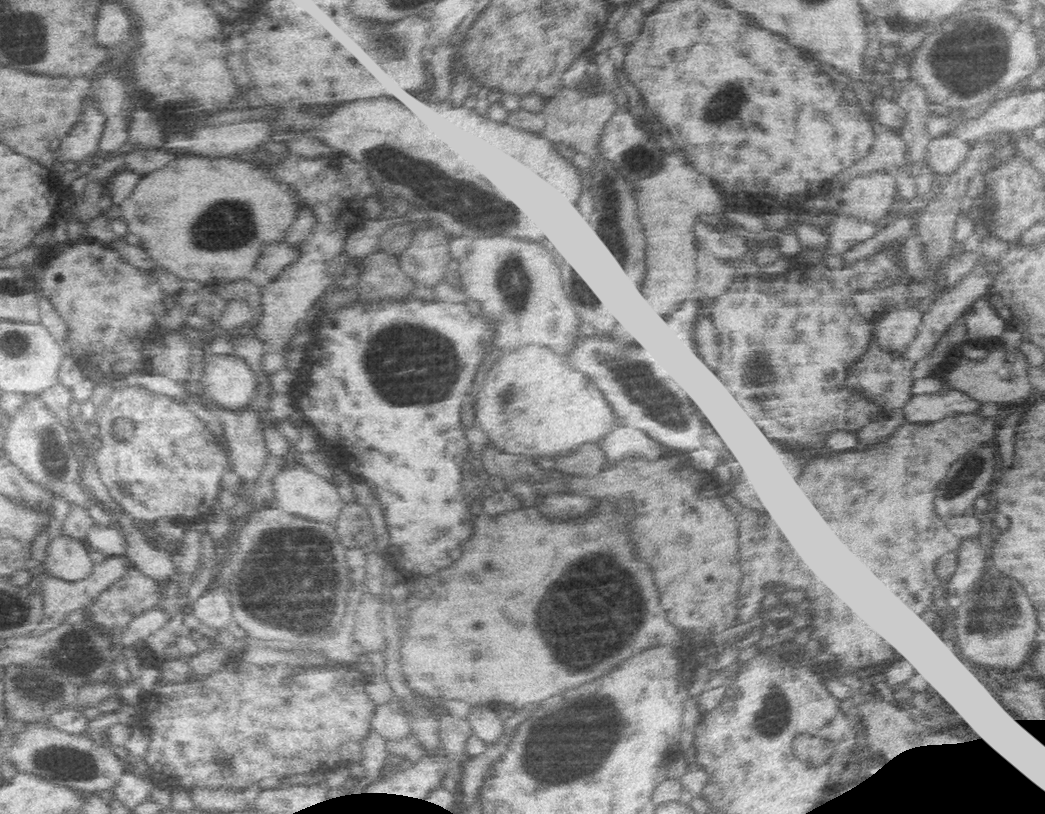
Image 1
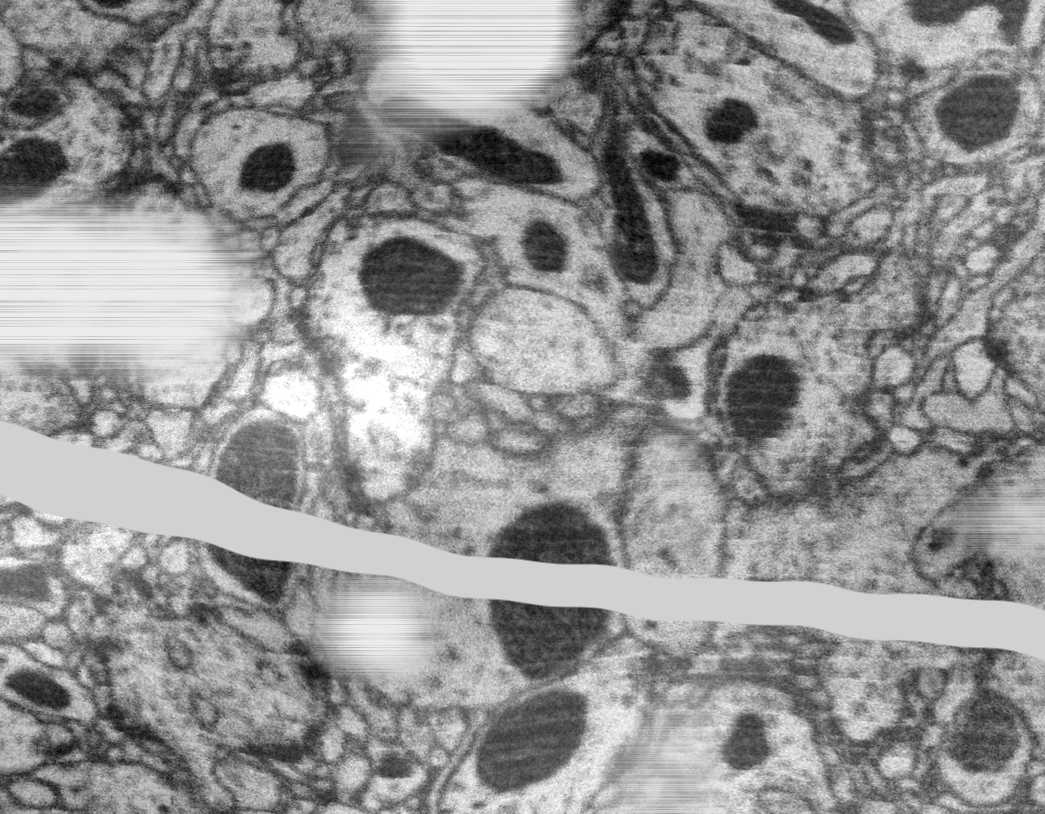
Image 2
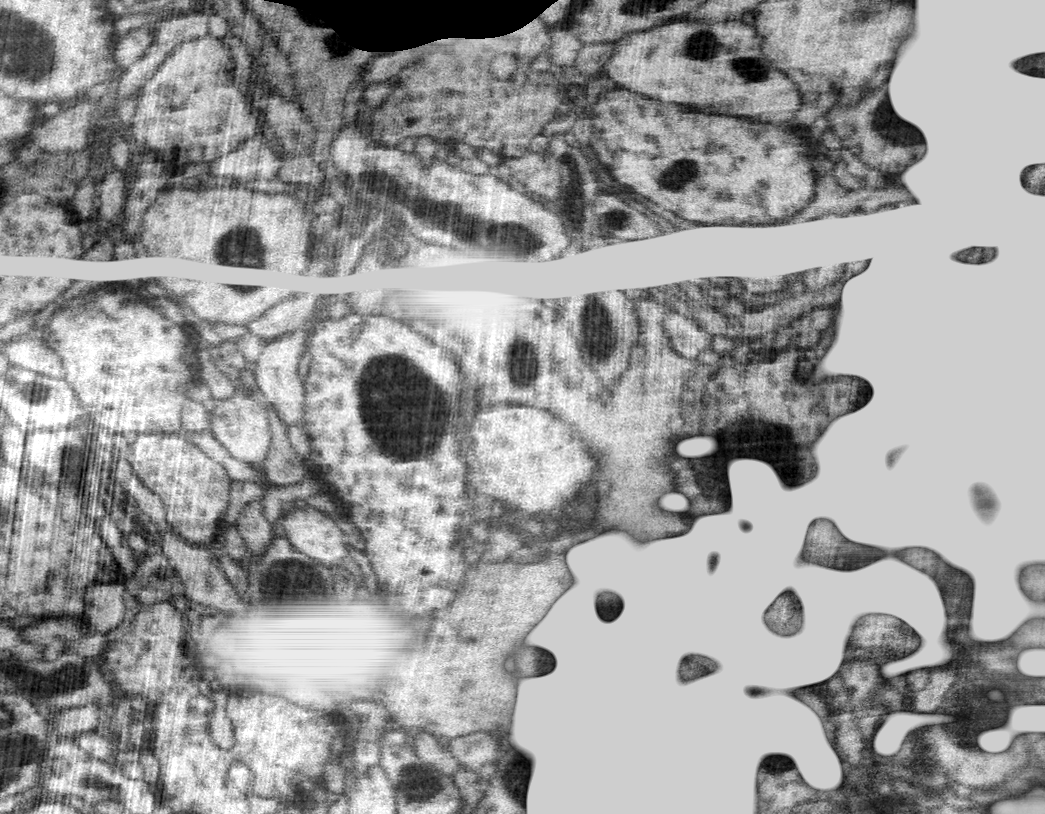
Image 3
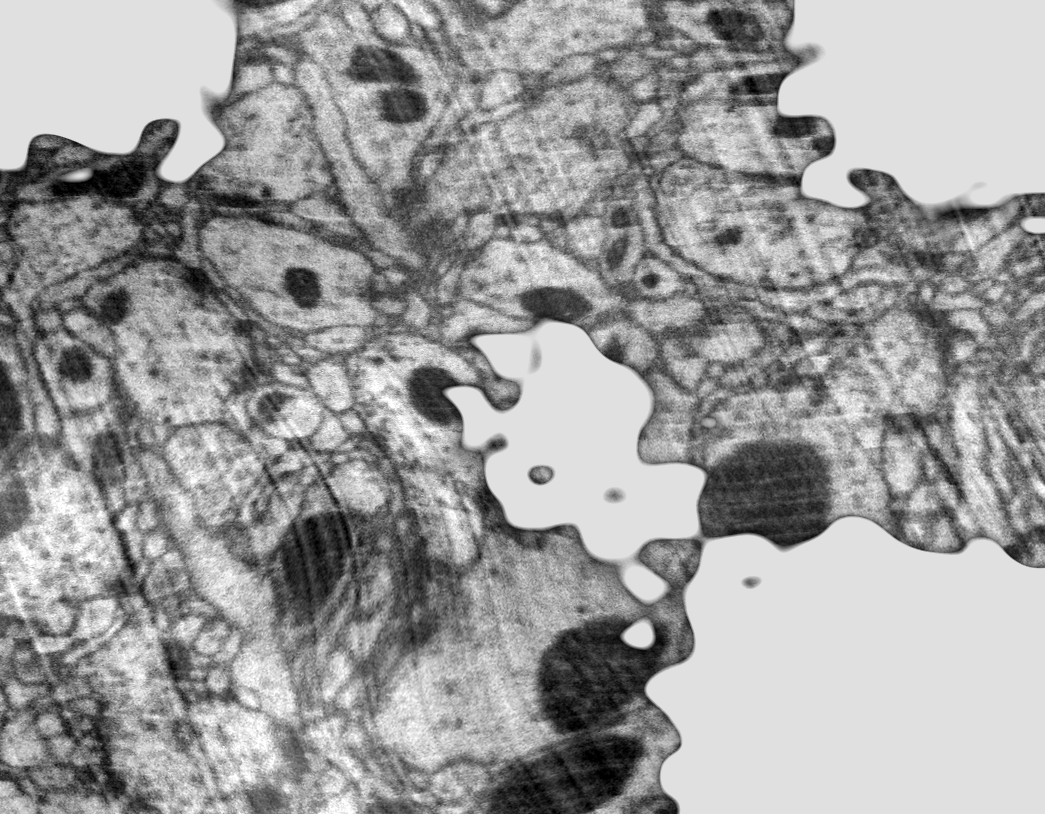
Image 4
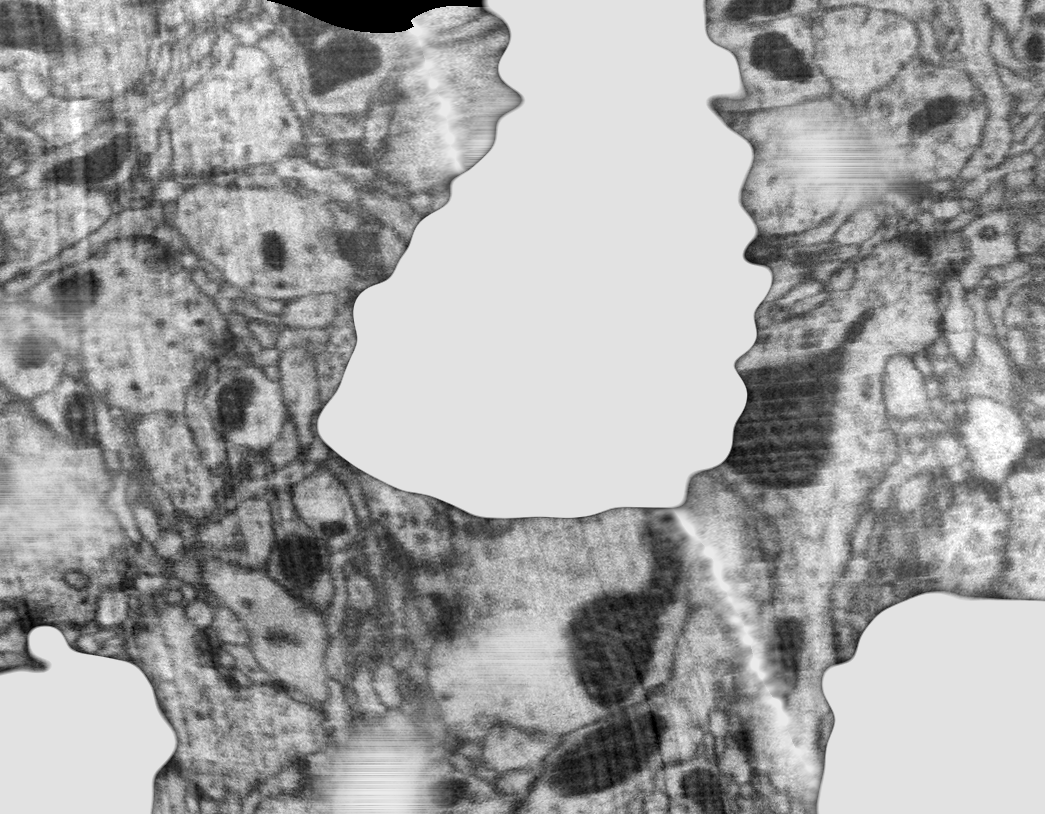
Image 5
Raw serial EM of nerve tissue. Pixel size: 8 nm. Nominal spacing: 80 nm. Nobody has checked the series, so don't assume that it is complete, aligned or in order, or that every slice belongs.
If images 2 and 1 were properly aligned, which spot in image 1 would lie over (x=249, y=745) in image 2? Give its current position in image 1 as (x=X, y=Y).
(x=285, y=764)

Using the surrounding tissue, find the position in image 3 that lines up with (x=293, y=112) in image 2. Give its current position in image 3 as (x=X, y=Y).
(x=252, y=188)

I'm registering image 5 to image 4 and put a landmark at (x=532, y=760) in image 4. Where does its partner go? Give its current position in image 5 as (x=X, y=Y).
(x=577, y=734)

